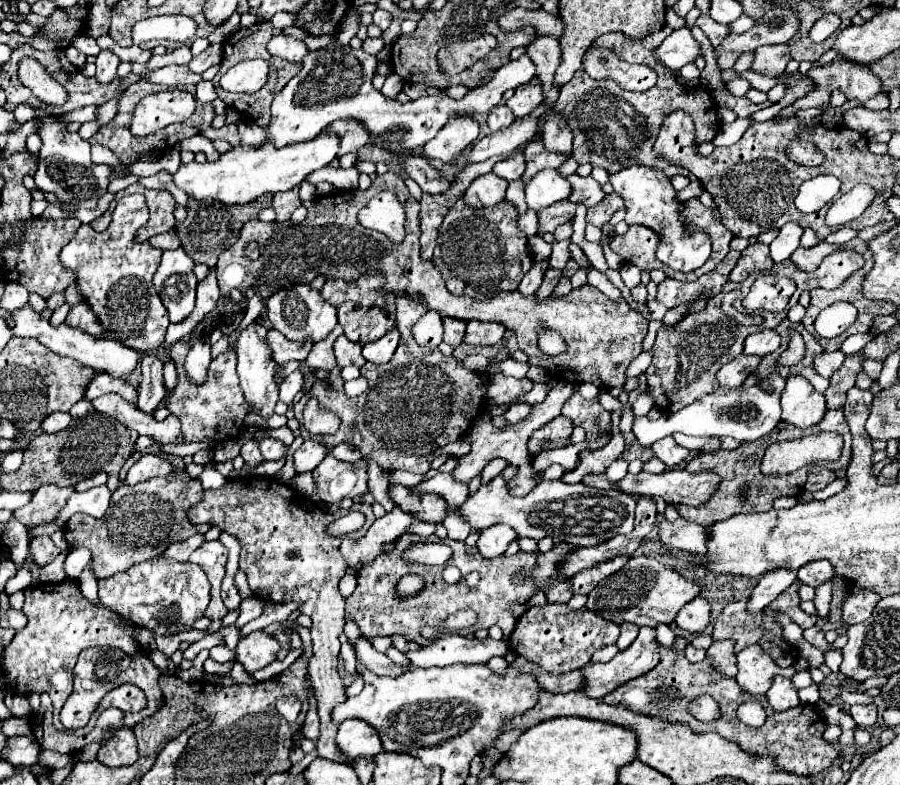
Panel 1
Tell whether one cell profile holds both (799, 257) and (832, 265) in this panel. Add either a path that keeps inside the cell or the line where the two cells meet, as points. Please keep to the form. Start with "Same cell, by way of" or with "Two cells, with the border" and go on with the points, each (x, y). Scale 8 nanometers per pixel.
Two cells, with the border (789, 259), (797, 268), (805, 272), (812, 272), (819, 268), (821, 262), (829, 254), (833, 254), (833, 252), (841, 248)

